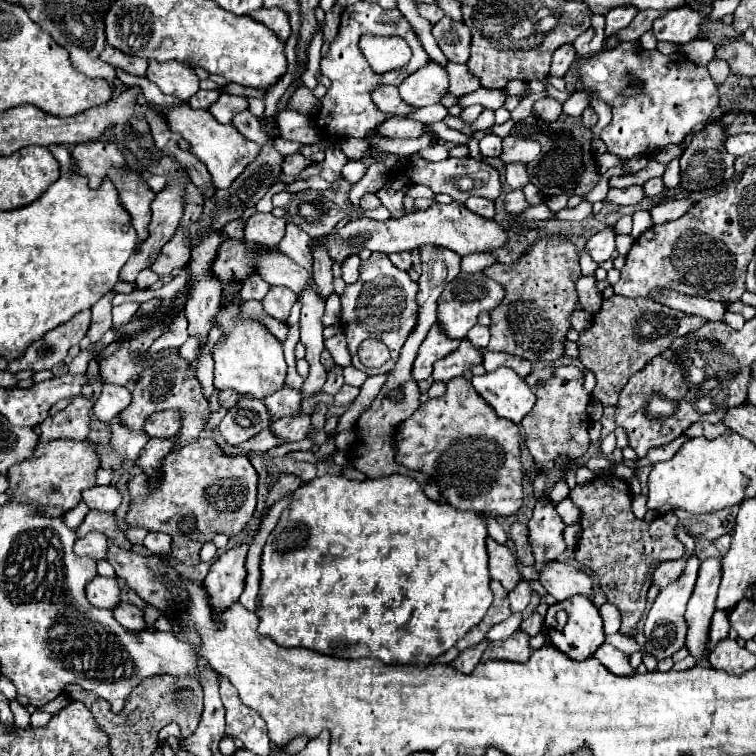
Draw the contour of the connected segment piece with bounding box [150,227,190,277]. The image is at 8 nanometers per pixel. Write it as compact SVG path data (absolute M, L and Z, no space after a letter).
M178 227L176 235L162 247L156 261L150 265L150 269L162 277L172 273L174 269L186 267L190 261L190 239L186 235L186 227Z

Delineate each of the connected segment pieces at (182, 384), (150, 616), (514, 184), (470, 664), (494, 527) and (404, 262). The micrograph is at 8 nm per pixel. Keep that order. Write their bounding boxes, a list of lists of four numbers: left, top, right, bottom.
[[120,355,210,443],[143,602,160,631],[506,163,528,189],[450,641,488,673],[488,515,508,545],[388,251,412,271]]

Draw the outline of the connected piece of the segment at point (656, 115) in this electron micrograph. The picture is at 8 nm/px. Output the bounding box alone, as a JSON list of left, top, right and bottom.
[564,41,720,159]

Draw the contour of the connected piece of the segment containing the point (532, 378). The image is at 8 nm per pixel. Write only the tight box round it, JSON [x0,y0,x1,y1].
[522,365,590,469]

